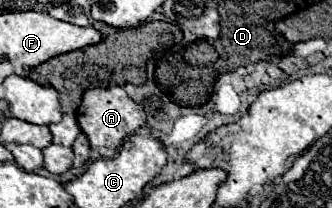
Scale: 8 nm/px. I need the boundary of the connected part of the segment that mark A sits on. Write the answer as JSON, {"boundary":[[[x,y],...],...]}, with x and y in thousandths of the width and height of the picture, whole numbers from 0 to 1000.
{"boundary":[[[355,409],[325,428],[271,428],[253,447],[253,476],[229,534],[229,582],[247,620],[247,639],[271,678],[271,716],[295,736],[301,755],[343,755],[367,678],[392,649],[404,649],[428,601],[440,601],[440,543],[434,524],[404,495],[380,438]]]}

